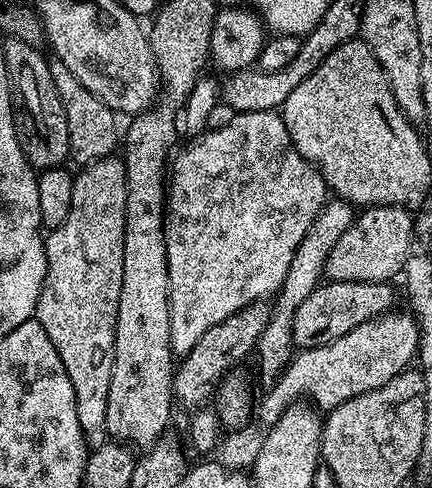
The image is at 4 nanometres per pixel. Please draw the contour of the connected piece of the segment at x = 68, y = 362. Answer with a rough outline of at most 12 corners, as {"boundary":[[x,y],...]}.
{"boundary":[[125,164],[73,176],[35,317],[107,439],[123,289]]}

